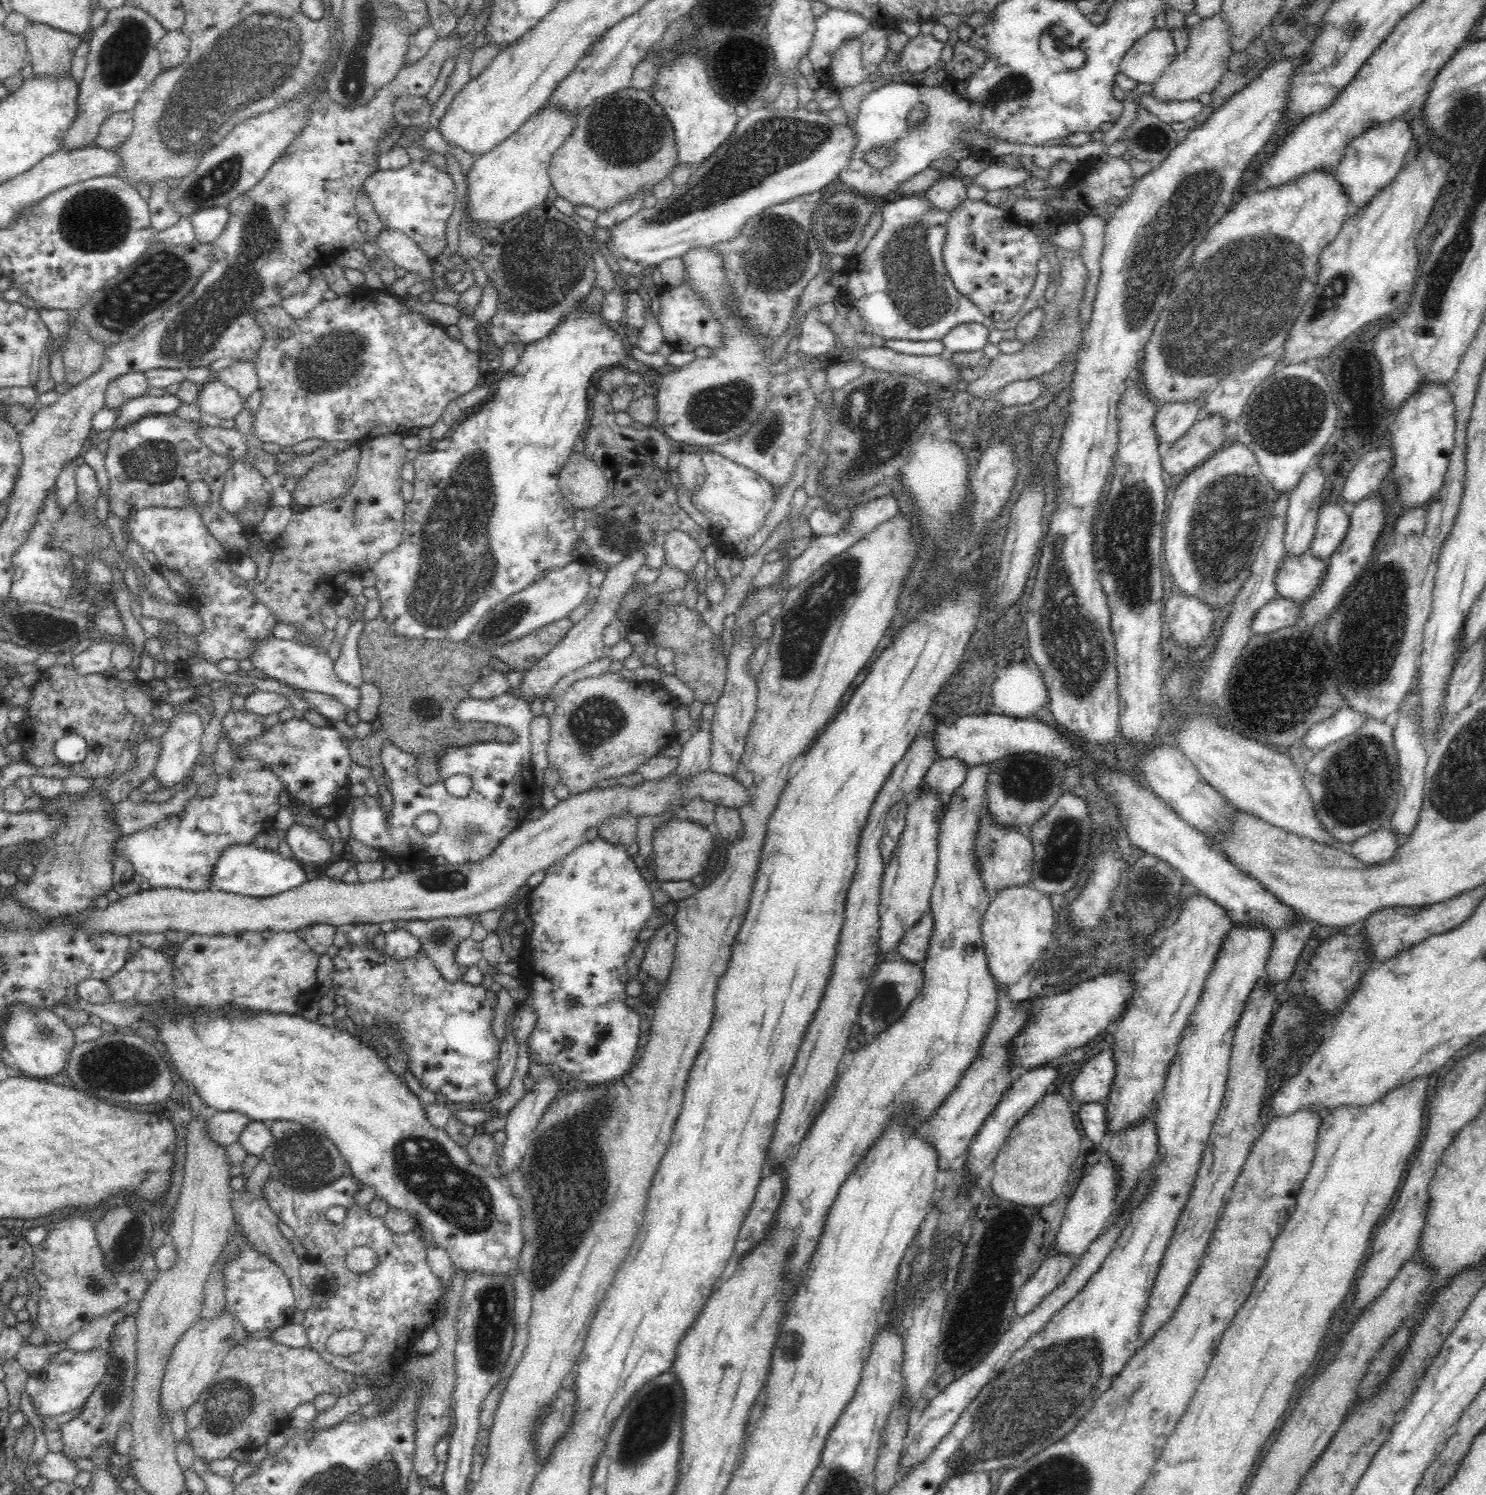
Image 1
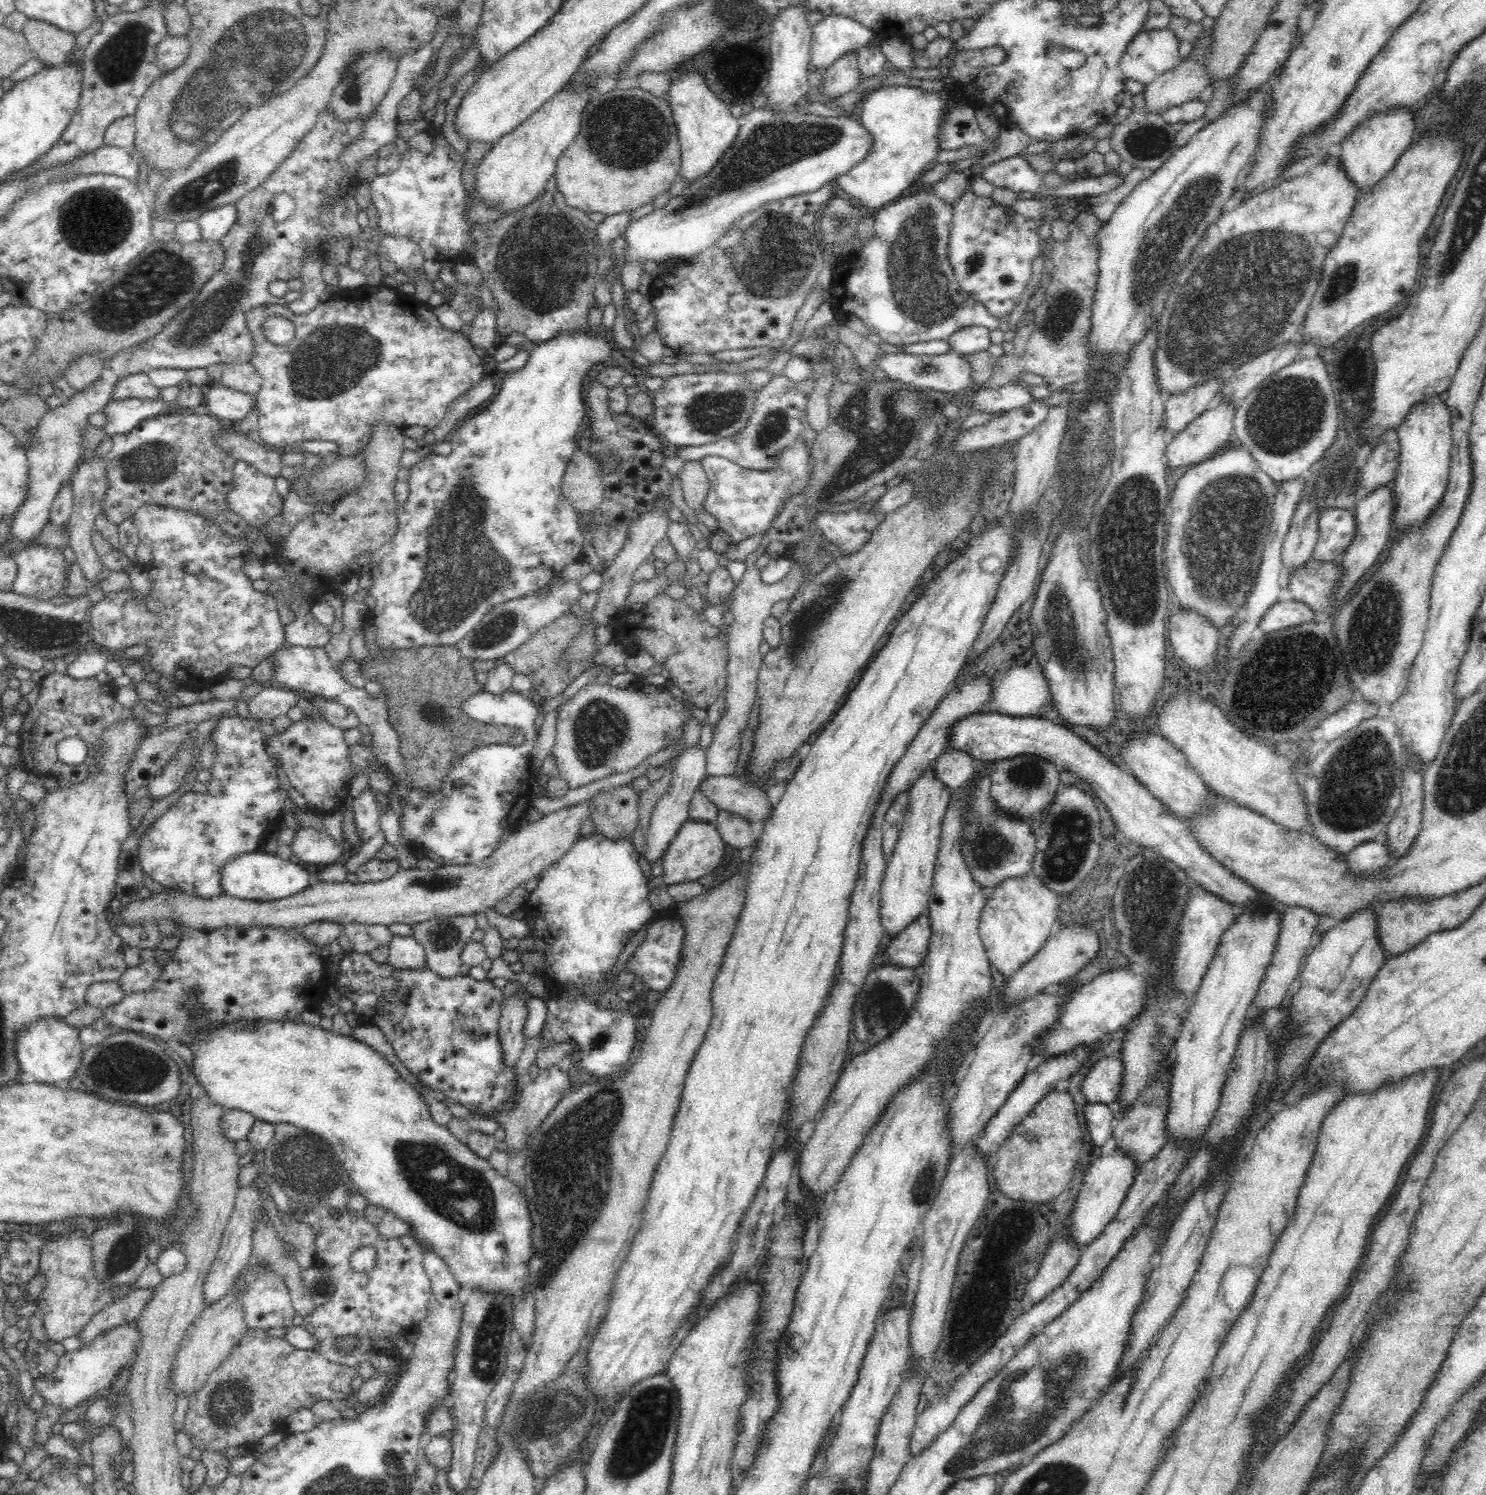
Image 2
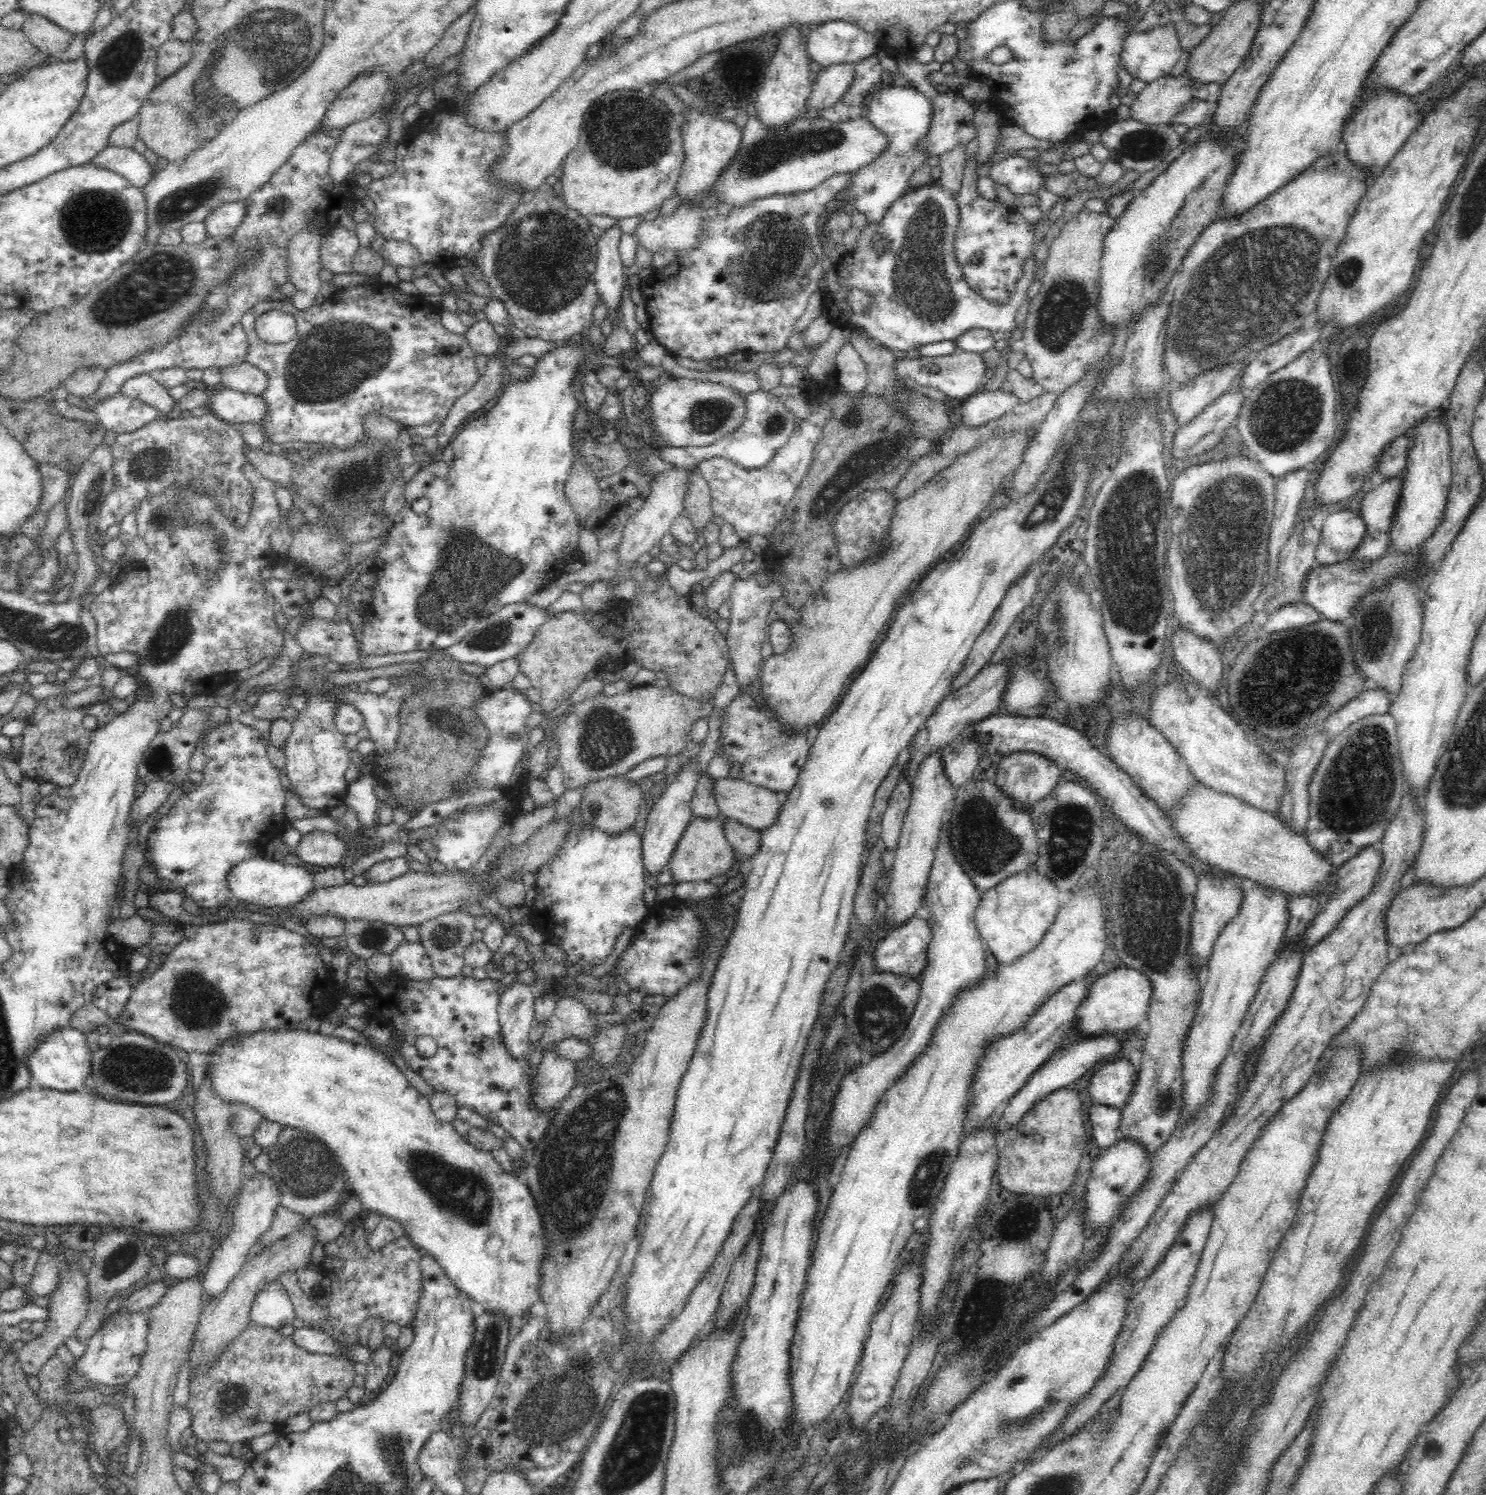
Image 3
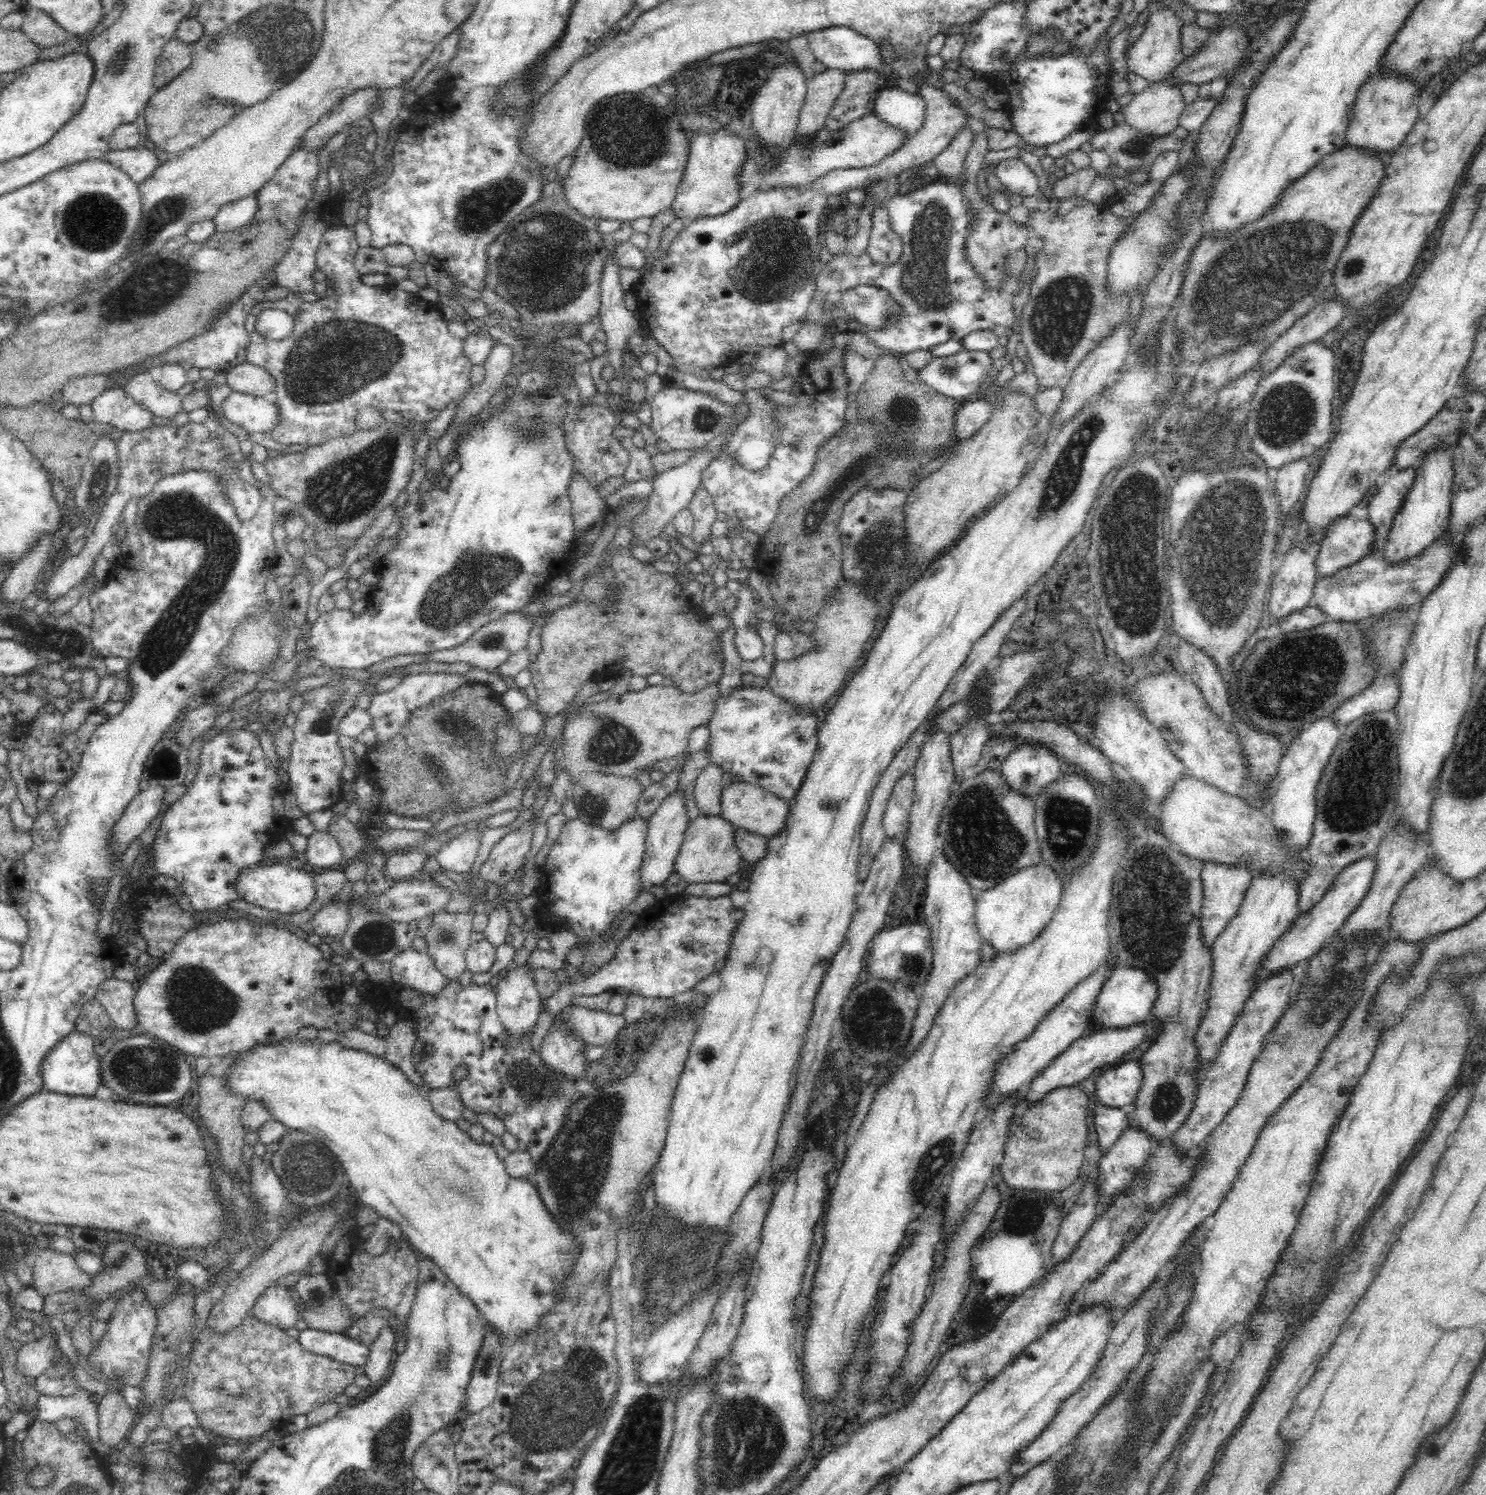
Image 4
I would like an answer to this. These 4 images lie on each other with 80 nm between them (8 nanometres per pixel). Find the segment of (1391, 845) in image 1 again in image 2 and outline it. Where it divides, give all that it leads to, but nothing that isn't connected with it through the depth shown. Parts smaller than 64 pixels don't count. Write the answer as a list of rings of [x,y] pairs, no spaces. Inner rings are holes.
[[[1387,840],[1361,841],[1358,846],[1348,852],[1346,858],[1350,871],[1354,872],[1354,875],[1364,877],[1364,879],[1391,862]]]

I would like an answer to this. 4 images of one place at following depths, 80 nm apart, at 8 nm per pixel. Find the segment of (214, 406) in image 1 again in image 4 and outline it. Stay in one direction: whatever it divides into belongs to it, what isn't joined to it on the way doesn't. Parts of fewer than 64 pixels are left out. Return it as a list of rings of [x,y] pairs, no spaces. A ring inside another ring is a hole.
[[[231,391],[221,407],[226,421],[241,426],[250,434],[270,432],[280,419],[276,404],[266,396],[254,397]]]

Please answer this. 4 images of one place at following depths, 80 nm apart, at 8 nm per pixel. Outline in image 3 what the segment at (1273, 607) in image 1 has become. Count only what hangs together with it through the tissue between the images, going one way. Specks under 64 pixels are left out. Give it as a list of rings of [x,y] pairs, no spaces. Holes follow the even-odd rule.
[[[1302,600],[1274,606],[1274,611],[1265,616],[1263,628],[1268,633],[1274,633],[1280,630],[1300,628],[1300,626],[1318,622],[1321,618],[1322,616],[1318,611]]]

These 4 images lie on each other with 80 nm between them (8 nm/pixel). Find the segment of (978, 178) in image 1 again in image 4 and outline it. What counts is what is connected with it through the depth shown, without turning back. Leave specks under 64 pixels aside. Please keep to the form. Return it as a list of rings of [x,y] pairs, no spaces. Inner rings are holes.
[[[1008,158],[997,162],[991,167],[994,175],[1014,194],[1033,196],[1038,194],[1038,180],[1036,174],[1020,158]]]

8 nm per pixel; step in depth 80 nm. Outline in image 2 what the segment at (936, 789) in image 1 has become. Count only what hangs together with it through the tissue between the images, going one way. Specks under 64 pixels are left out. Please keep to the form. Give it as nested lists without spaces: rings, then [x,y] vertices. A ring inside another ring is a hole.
[[[958,749],[944,751],[932,764],[932,776],[944,783],[946,789],[958,789],[976,771],[976,760]]]

